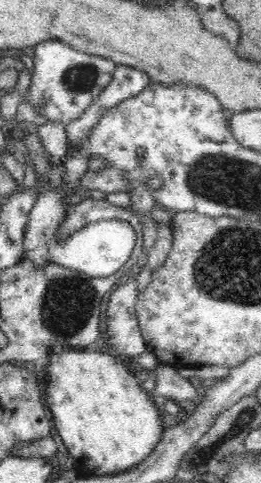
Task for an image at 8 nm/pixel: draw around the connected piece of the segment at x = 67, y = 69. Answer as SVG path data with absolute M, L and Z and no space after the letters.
M57 39L44 40L34 46L32 59L33 73L25 98L35 110L39 108L40 115L47 118L49 122L61 122L61 124L65 125L65 128L69 127L73 121L84 116L86 110L97 100L97 96L103 92L103 88L111 82L111 78L115 74L115 68L118 66L114 60L79 52L71 48L69 44Z

